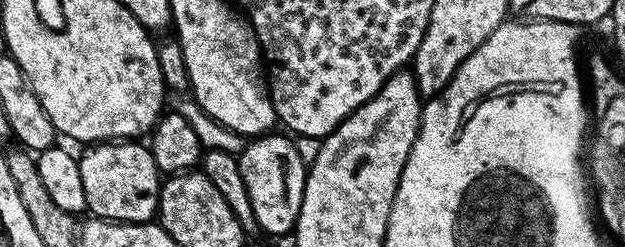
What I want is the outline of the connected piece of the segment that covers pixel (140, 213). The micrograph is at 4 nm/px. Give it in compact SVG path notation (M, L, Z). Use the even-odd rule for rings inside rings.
M104 141L86 148L84 155L78 156L81 169L81 186L85 189L87 211L96 219L117 223L150 223L156 218L159 209L159 189L161 173L153 161L150 146L139 141Z

